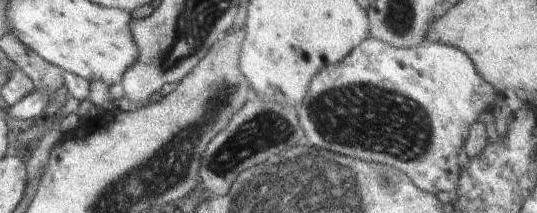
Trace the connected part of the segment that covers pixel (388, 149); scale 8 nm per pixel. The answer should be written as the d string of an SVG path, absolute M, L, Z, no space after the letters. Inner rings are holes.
M369 37L339 63L323 67L311 79L296 111L307 135L306 142L311 145L335 153L345 149L341 155L391 165L403 171L415 187L436 195L439 191L456 191L460 173L457 151L464 146L469 127L483 111L494 111L501 96L493 85L481 79L467 54L450 44L426 38L416 47L400 49Z

